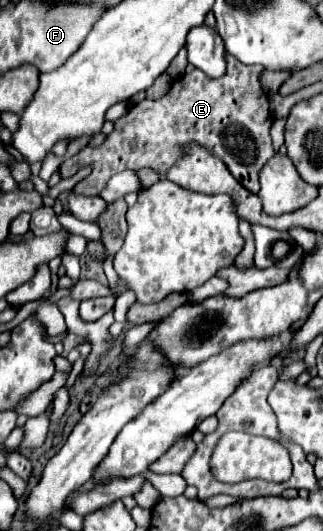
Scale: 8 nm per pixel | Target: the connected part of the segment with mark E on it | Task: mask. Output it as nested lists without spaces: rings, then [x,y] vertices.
[[[227,54],[227,70],[221,78],[209,78],[207,74],[203,74],[201,70],[193,70],[191,74],[183,74],[181,78],[177,78],[171,86],[171,90],[159,98],[159,100],[143,100],[139,104],[135,104],[125,116],[121,116],[119,120],[115,120],[115,130],[107,136],[107,140],[97,146],[85,146],[79,154],[75,154],[70,158],[66,158],[59,167],[62,176],[72,176],[80,168],[88,166],[91,168],[91,174],[87,178],[83,178],[77,186],[75,192],[83,194],[83,196],[97,196],[107,180],[123,170],[141,170],[141,168],[153,168],[155,172],[159,172],[161,178],[165,178],[167,170],[179,162],[183,150],[187,148],[187,144],[199,144],[203,146],[207,152],[211,152],[213,156],[219,156],[225,166],[229,168],[229,172],[251,192],[259,192],[259,170],[263,168],[263,164],[275,156],[273,150],[273,142],[271,142],[271,122],[273,122],[273,114],[269,110],[269,98],[265,94],[265,90],[259,86],[259,76],[263,72],[263,66],[259,68],[259,64],[255,66],[247,66],[241,64],[239,60],[235,60],[231,54]]]

